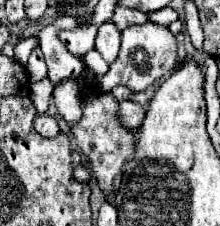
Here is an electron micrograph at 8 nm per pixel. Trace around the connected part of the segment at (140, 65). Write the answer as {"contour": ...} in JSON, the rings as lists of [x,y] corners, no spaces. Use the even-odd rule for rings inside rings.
{"contour":[[[141,24],[141,26],[129,26],[121,34],[121,52],[119,58],[111,64],[109,72],[101,76],[99,88],[103,92],[109,92],[113,86],[127,86],[133,92],[141,92],[149,88],[153,82],[161,80],[167,72],[171,72],[177,66],[177,40],[171,34],[167,26],[161,24]]]}

